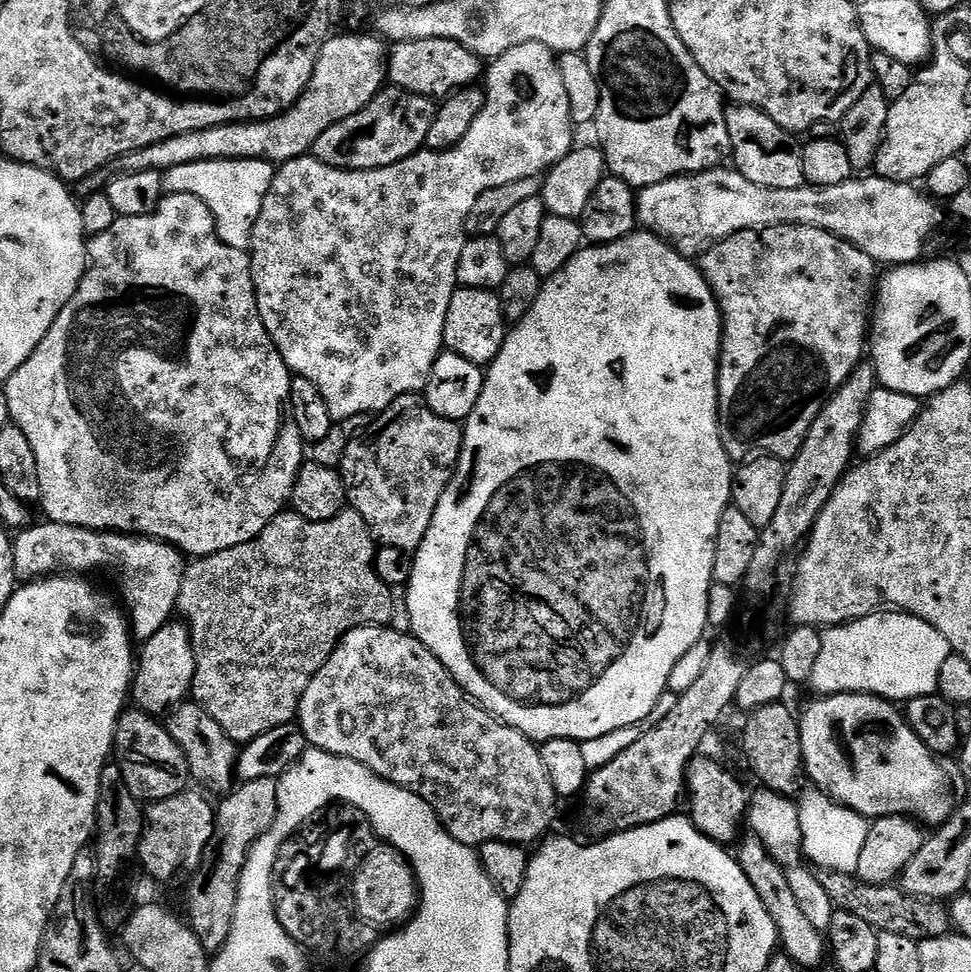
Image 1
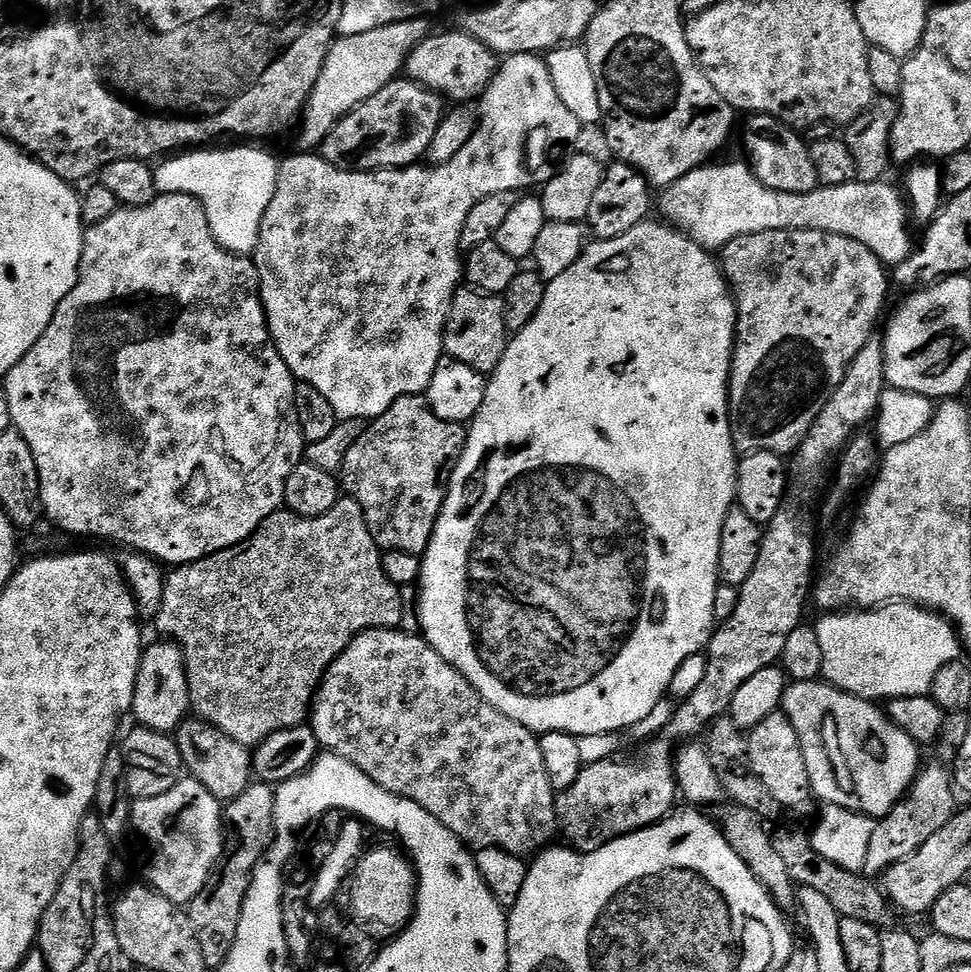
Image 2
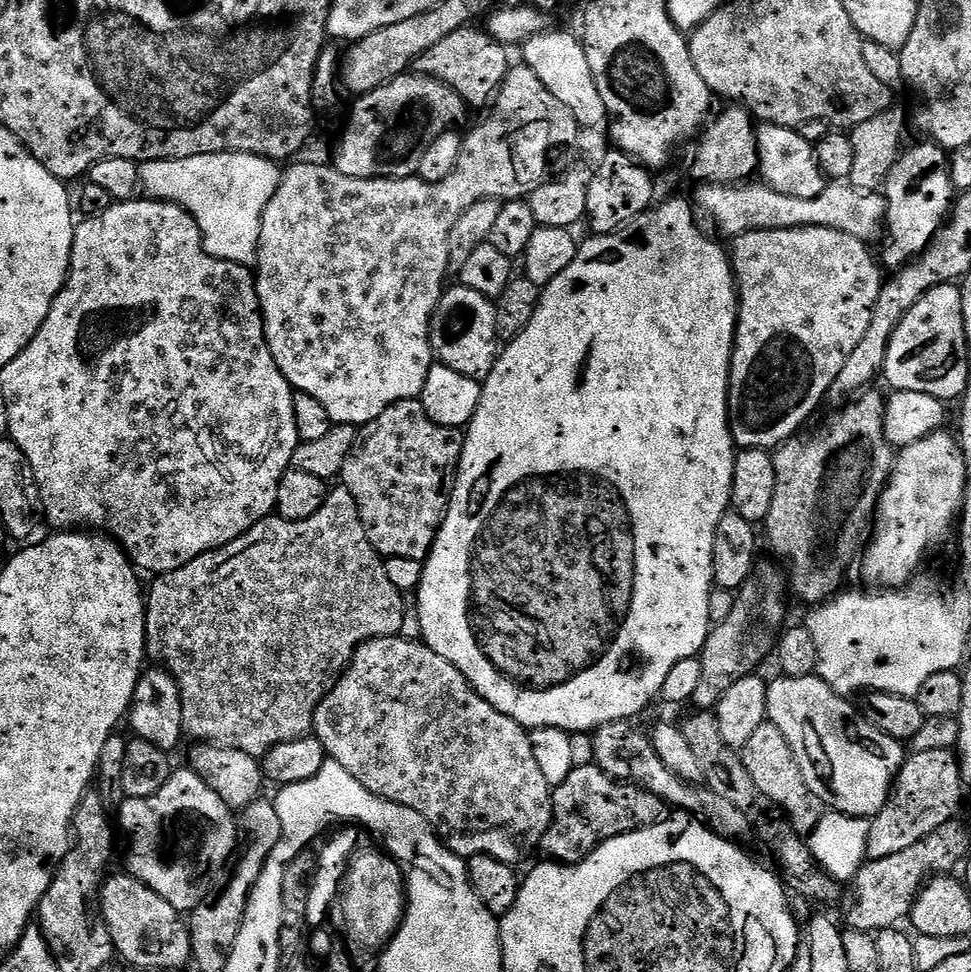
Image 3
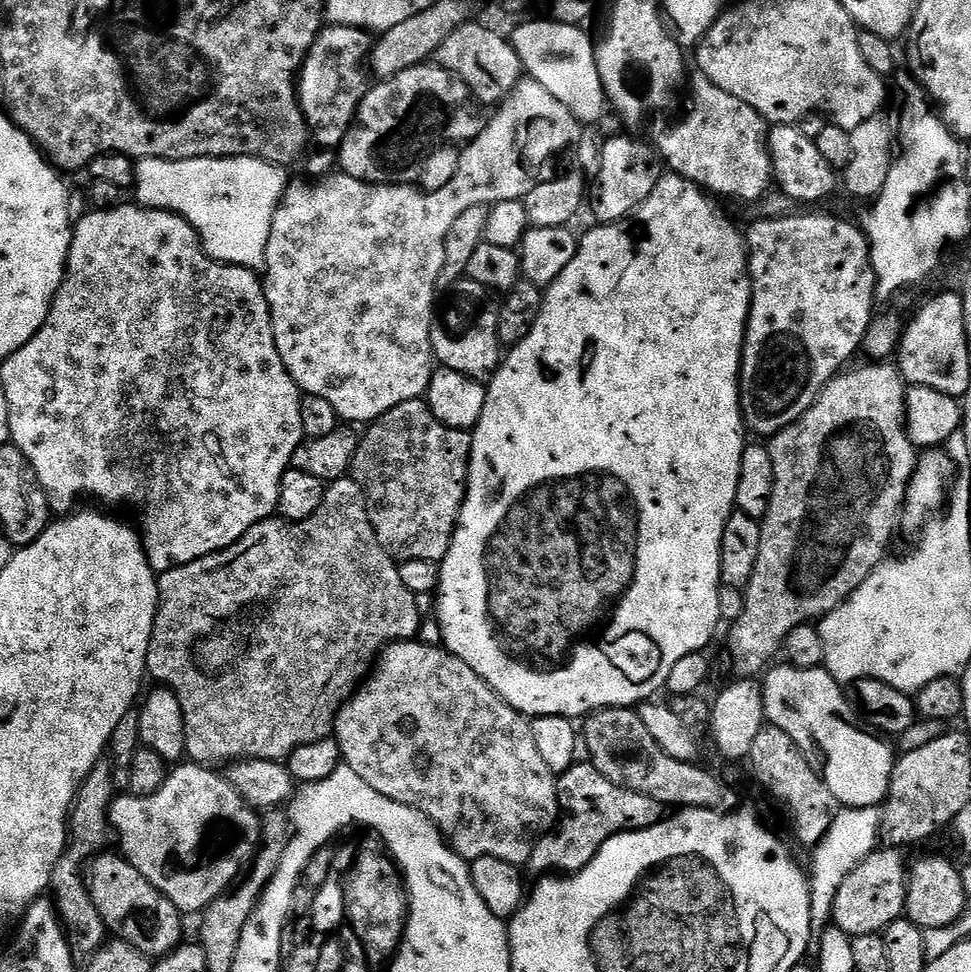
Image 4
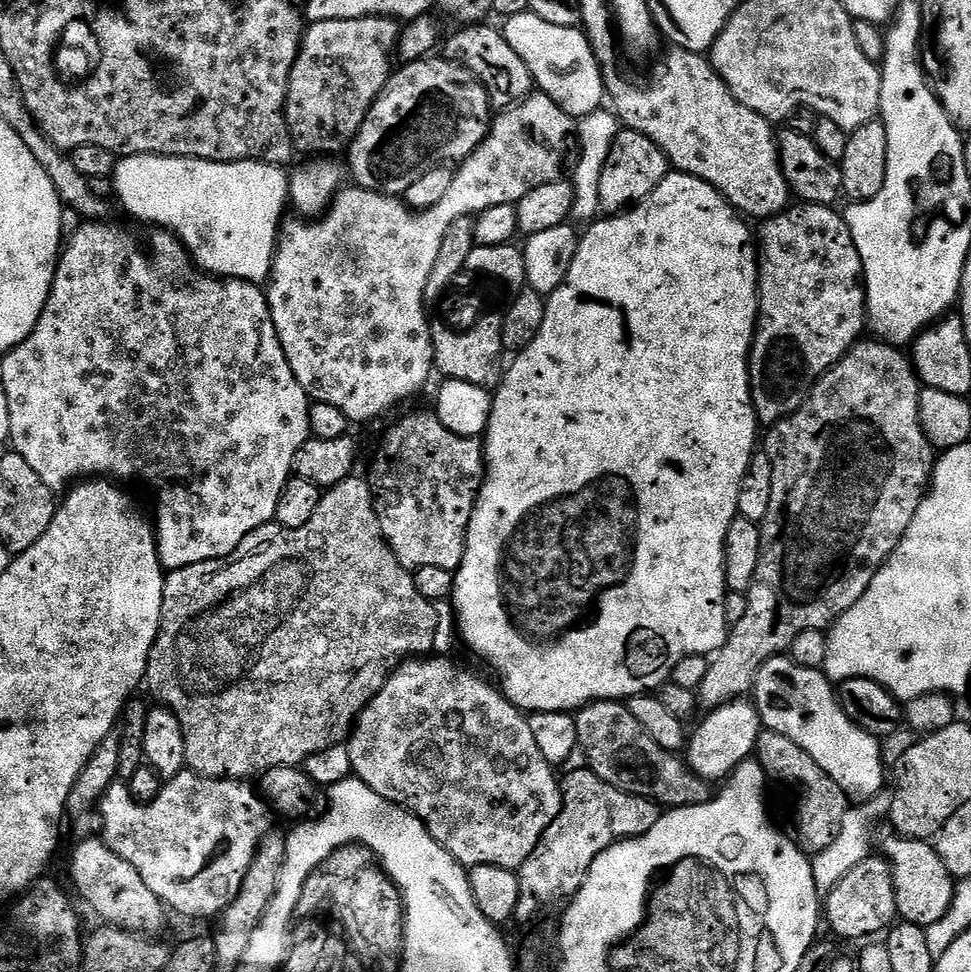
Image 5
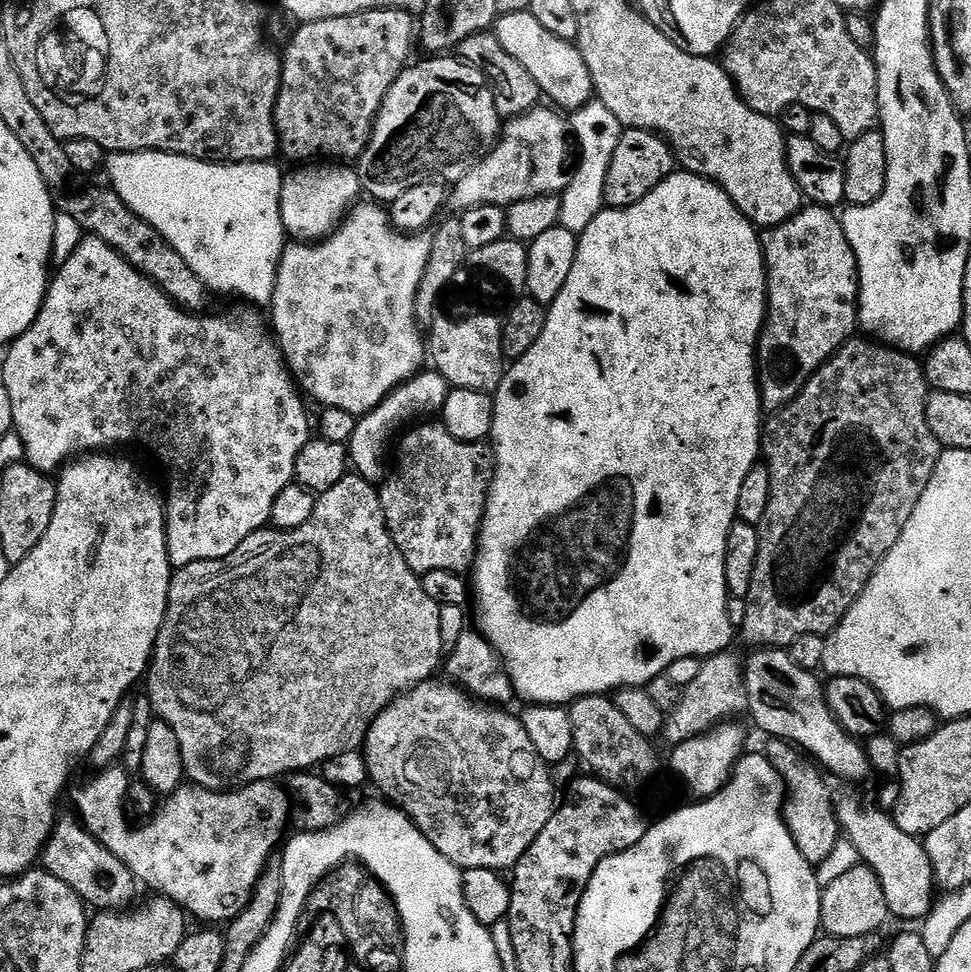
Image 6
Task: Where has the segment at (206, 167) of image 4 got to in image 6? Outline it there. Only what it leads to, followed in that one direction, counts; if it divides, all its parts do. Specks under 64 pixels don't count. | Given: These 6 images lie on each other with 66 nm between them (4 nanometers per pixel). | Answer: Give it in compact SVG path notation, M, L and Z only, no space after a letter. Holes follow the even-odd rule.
M114 152L106 160L106 171L110 174L112 191L118 194L118 198L122 198L122 202L126 202L126 206L130 206L130 210L134 210L134 214L138 214L138 218L150 222L150 226L154 226L154 230L158 230L158 234L162 234L162 238L166 238L166 242L170 242L170 246L174 246L174 250L178 250L178 254L182 254L182 258L186 258L186 266L190 266L190 270L194 270L194 274L198 274L200 281L208 285L213 293L225 292L228 296L241 296L244 299L241 301L252 306L260 306L256 304L271 305L272 295L276 289L276 271L280 265L280 255L286 247L286 231L280 213L280 195L282 194L284 176L275 168L276 166L272 162L207 164L204 160L175 156L169 152Z

